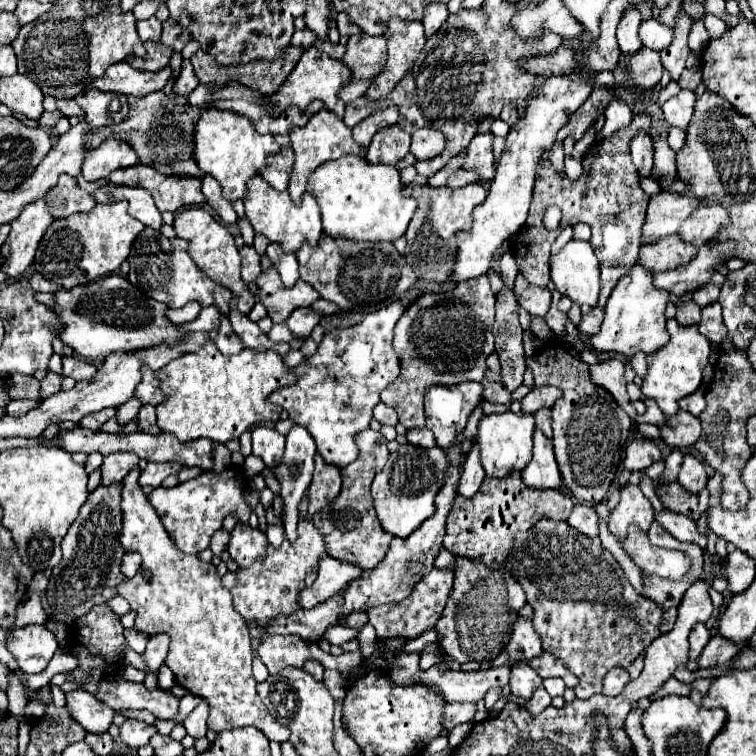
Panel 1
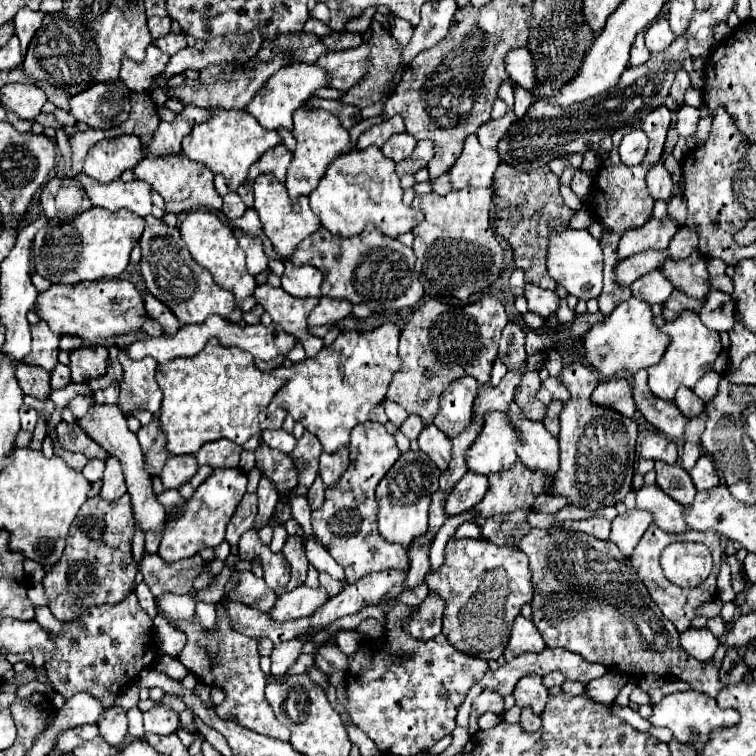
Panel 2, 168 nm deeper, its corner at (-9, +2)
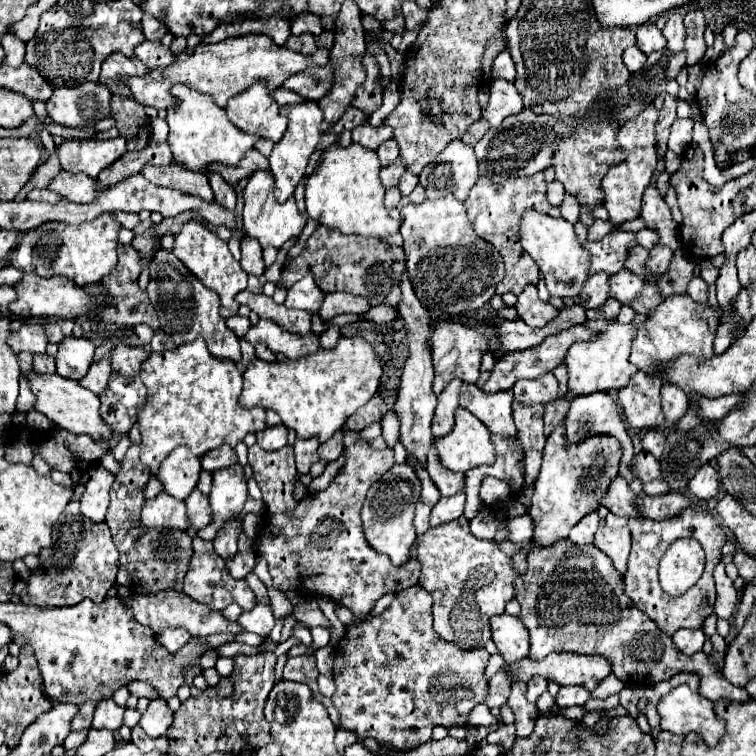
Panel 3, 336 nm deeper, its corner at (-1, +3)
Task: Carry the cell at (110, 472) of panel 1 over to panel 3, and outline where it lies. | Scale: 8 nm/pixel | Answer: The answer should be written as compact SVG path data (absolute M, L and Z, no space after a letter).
M97 466L91 480L85 484L85 492L81 498L81 512L93 522L103 522L107 506L109 506L109 490L113 484L113 474L103 466Z

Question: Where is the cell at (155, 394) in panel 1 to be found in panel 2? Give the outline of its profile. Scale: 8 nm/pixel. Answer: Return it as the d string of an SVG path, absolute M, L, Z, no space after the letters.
M125 349L119 353L119 361L123 367L123 383L121 383L121 411L129 415L133 409L147 409L153 415L161 409L161 389L155 383L157 361L147 357L141 361L133 361L127 357Z

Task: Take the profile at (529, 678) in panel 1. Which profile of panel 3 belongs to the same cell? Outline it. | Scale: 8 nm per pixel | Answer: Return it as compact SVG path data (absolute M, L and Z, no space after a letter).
M515 682L511 688L511 696L507 706L515 714L515 728L517 728L517 738L527 738L533 732L535 726L535 716L539 716L535 704L527 702L525 698L527 684L525 682Z

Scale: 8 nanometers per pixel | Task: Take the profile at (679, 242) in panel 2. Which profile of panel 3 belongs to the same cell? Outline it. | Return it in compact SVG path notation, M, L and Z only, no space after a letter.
M653 246L649 250L649 260L647 260L647 272L655 272L655 276L661 276L673 258L673 252L667 246Z

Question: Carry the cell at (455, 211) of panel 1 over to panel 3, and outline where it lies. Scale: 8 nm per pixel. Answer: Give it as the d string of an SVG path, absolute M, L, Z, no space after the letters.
M455 196L409 204L401 210L401 236L407 254L407 270L419 302L445 316L463 316L483 308L503 278L503 260L495 246L473 232L463 202Z

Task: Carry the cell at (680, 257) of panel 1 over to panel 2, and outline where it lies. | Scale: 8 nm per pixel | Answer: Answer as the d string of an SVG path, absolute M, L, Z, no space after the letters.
M647 249L643 253L631 255L623 261L619 261L617 283L619 285L631 285L635 279L643 277L645 273L659 271L667 259L671 259L667 251L655 251L655 249Z

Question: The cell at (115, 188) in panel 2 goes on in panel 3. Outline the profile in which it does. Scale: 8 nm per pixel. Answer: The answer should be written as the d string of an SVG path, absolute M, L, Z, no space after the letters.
M61 170L53 180L51 184L47 186L51 192L59 194L61 198L67 198L71 202L91 202L95 196L99 196L103 190L97 190L97 184L95 180L91 180L89 176L83 176L83 174L71 174L71 172L65 172Z

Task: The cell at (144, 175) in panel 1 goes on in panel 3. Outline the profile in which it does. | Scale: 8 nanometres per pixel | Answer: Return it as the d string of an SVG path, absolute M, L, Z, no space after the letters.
M145 166L141 172L149 182L165 188L175 188L193 196L199 196L207 202L213 200L213 190L209 186L209 178L199 172L191 172L183 166Z

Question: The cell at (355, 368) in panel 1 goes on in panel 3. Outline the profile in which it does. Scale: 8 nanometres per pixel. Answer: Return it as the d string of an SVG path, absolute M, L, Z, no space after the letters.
M345 338L337 342L333 350L319 350L315 354L301 356L297 360L285 360L285 362L263 362L259 358L253 358L243 374L243 392L239 396L239 404L243 408L265 408L275 410L281 418L281 422L295 430L297 438L313 438L317 436L321 442L327 442L337 430L345 426L345 420L359 410L359 406L367 404L373 394L377 392L381 378L381 364L377 354L373 352L371 344L367 344L363 338Z

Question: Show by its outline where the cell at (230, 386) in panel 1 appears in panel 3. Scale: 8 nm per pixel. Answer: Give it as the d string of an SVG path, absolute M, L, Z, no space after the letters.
M197 338L195 342L183 344L171 352L159 352L149 354L149 358L141 364L139 372L145 388L147 388L147 400L141 406L137 414L137 424L141 432L141 460L149 468L151 476L157 476L159 464L167 458L167 454L177 446L187 446L195 456L205 456L209 450L219 448L221 444L235 446L239 444L245 434L259 432L265 428L265 410L253 408L245 410L237 404L237 398L243 388L243 374L231 360L217 360L209 354L205 340Z

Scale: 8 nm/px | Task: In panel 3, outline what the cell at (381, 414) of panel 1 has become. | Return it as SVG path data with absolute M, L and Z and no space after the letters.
M393 412L385 414L385 418L381 422L381 428L383 428L383 438L387 442L387 448L393 450L397 440L399 440L399 420L397 420L397 416Z

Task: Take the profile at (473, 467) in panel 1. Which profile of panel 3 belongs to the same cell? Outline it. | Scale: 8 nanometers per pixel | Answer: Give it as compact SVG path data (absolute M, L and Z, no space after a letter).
M465 494L441 498L431 512L431 526L435 528L439 524L447 524L451 520L457 520L463 514L463 506L465 506Z

